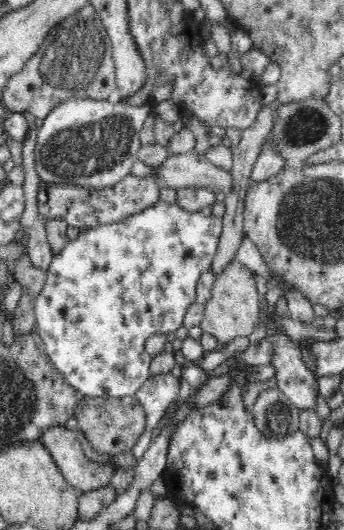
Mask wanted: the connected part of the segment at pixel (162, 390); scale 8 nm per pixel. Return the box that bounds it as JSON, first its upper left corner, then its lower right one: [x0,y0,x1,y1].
[131,373,180,460]

